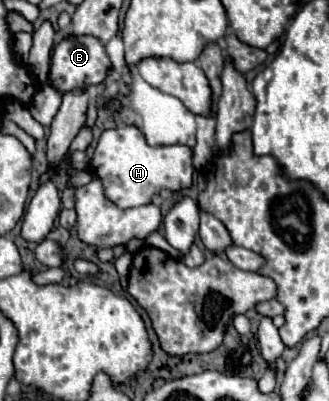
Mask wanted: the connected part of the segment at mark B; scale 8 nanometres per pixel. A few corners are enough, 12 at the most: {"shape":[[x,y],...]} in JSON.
{"shape":[[70,34],[54,46],[60,92],[104,82],[110,58],[98,38]]}

